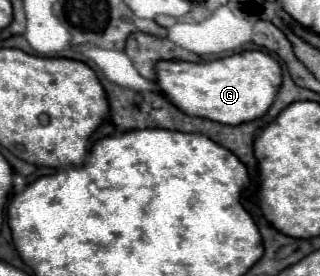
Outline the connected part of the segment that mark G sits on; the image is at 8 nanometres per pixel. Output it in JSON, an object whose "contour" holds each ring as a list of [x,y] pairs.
{"contour":[[[260,50],[240,52],[198,64],[160,62],[160,66],[156,66],[156,74],[158,86],[166,92],[174,106],[180,106],[180,110],[184,110],[184,114],[208,118],[228,126],[238,126],[262,118],[272,106],[282,84],[280,64]]]}

